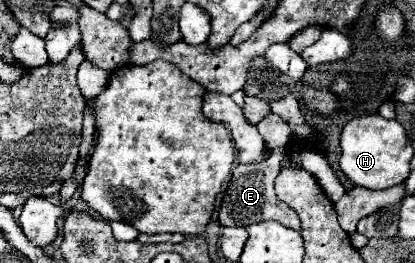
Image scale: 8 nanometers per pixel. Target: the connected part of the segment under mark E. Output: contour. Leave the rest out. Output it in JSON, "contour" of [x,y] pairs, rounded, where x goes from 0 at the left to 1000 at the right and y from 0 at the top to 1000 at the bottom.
{"contour":[[[665,567],[651,582],[651,597],[622,627],[573,627],[564,650],[559,650],[559,681],[549,696],[549,719],[540,734],[540,757],[535,757],[535,779],[530,779],[530,856],[540,863],[559,863],[559,856],[607,856],[617,840],[636,840],[636,833],[660,833],[680,856],[694,856],[713,878],[723,878],[723,848],[718,848],[718,825],[708,817],[708,802],[670,764],[665,734],[660,734],[660,681],[665,665],[675,658],[675,627],[680,627],[680,605],[684,605],[684,567]]]}

